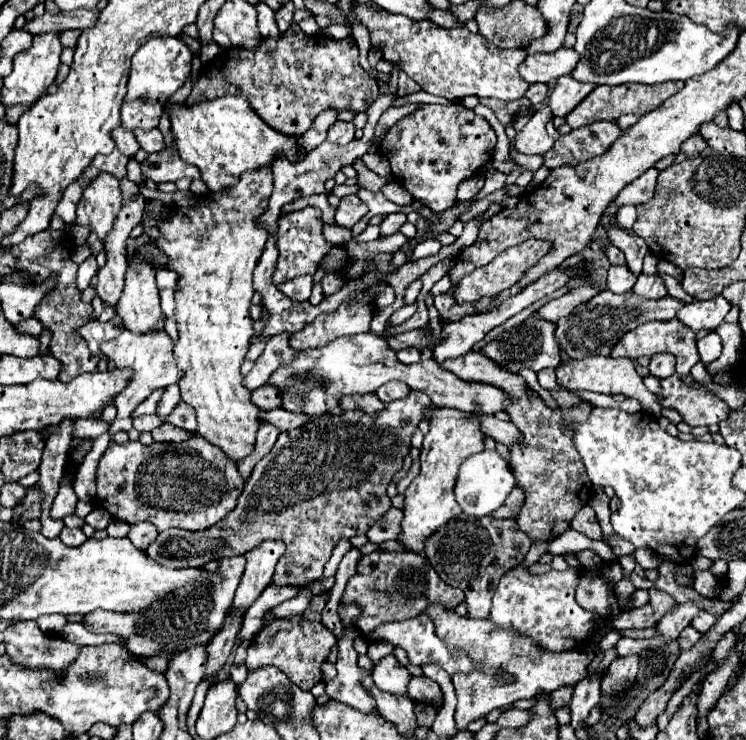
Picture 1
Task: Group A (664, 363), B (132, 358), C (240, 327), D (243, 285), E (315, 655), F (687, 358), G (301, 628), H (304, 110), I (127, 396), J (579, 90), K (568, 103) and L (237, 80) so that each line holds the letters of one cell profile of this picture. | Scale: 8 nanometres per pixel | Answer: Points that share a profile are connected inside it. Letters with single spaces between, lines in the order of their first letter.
A
B I
C D
E G
F
H L
J K

